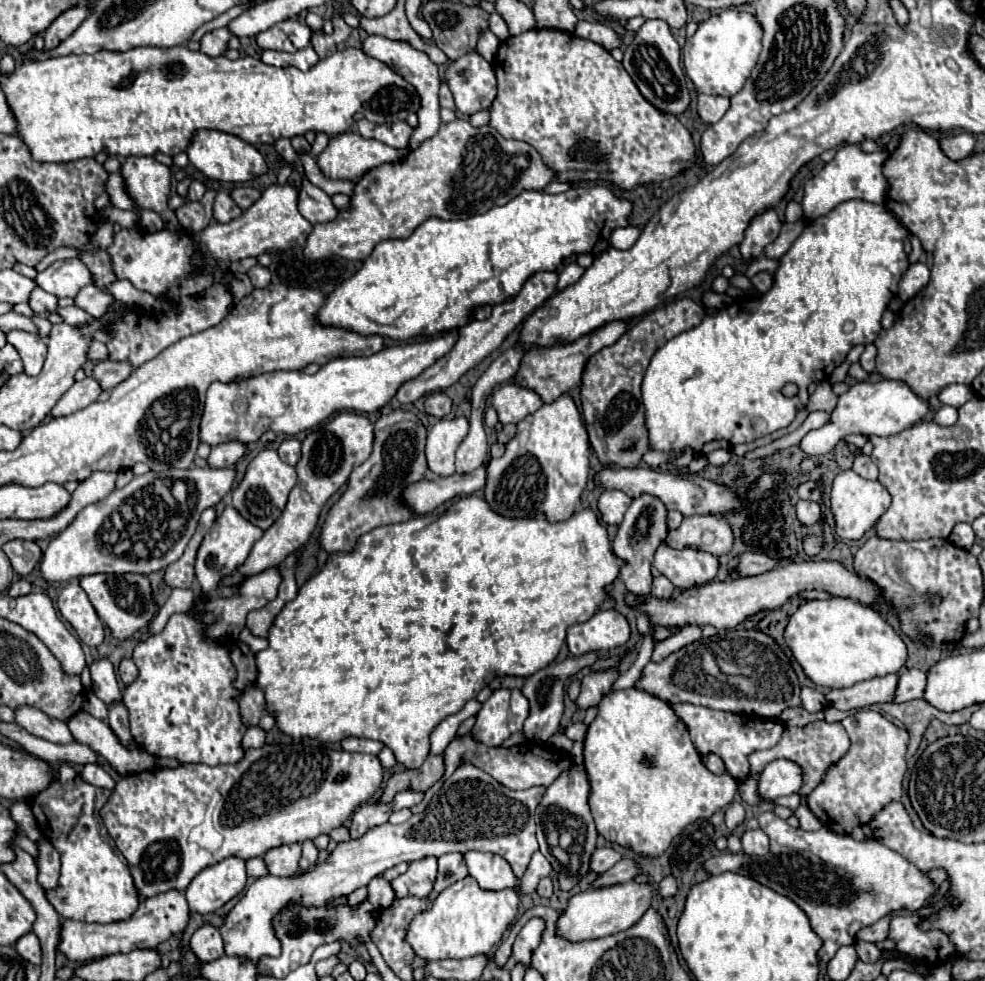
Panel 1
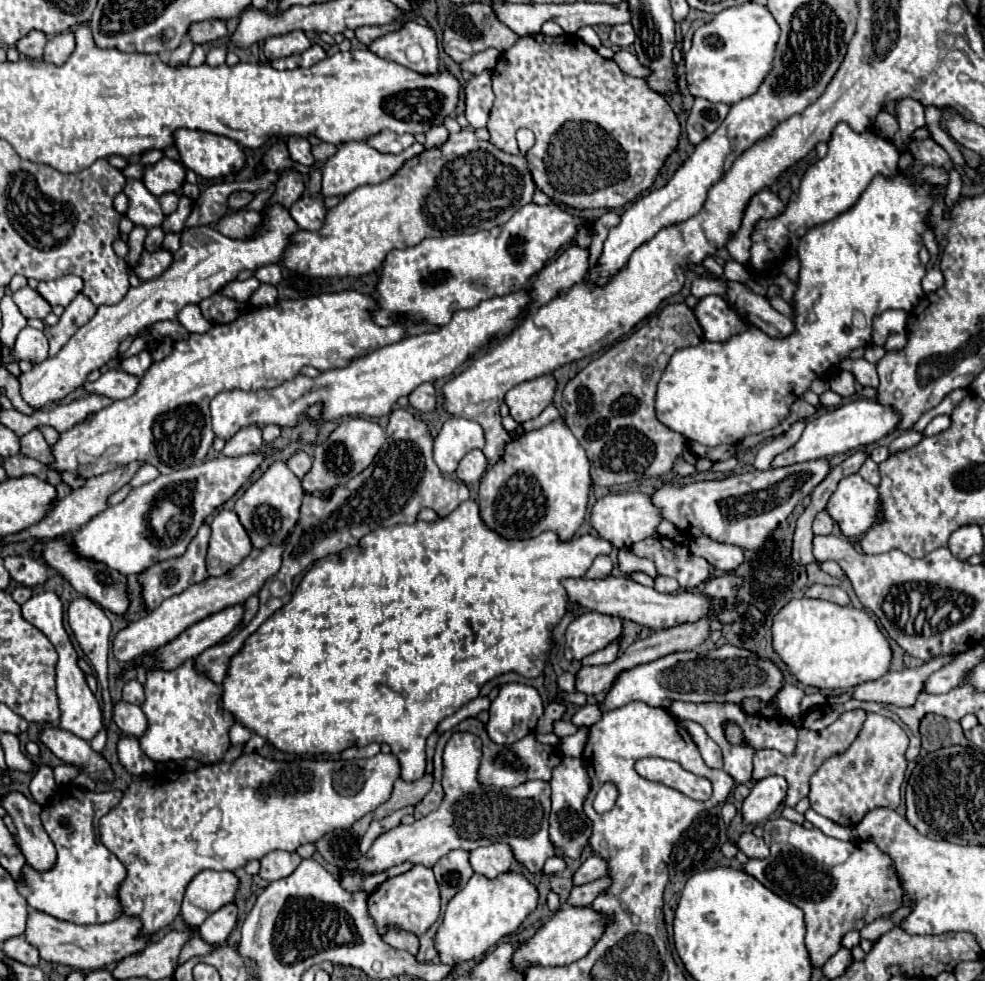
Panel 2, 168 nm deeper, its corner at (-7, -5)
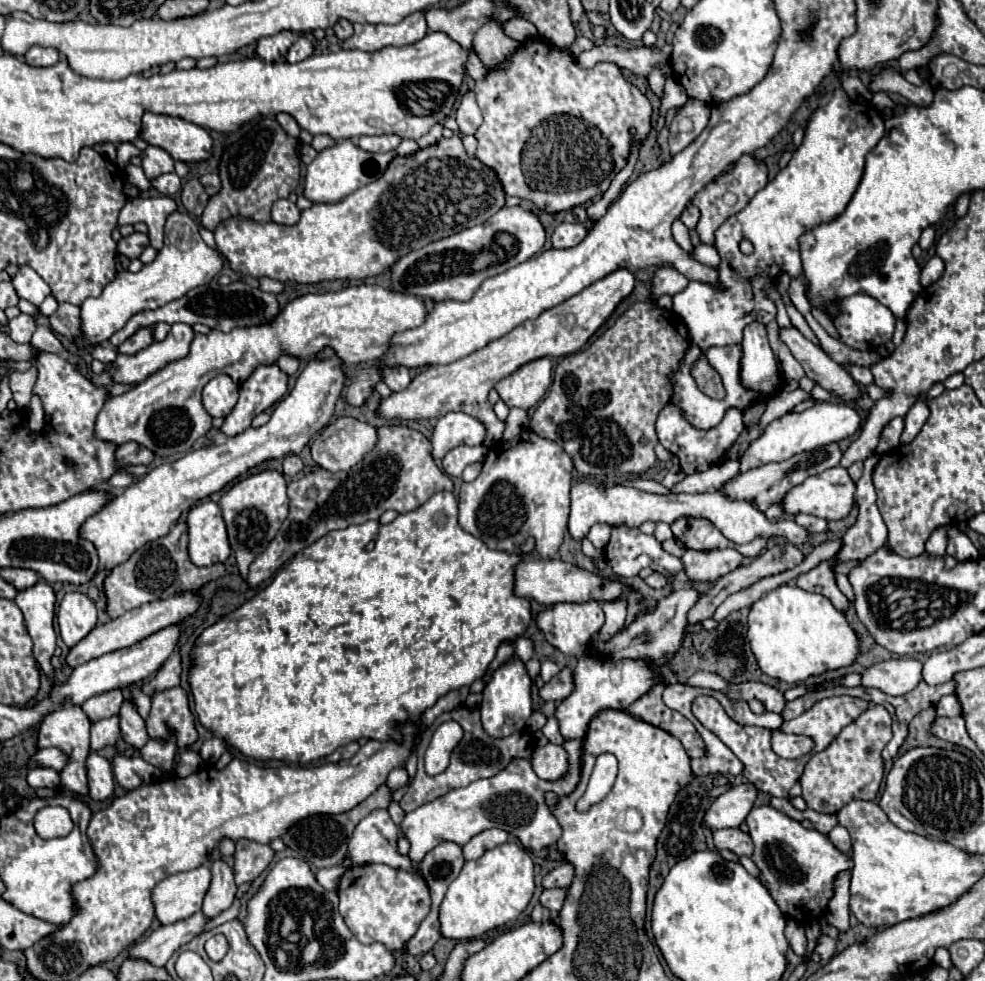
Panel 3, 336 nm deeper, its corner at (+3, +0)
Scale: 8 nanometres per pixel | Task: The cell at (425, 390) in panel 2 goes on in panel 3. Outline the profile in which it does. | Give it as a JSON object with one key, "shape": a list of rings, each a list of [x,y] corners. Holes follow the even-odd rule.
{"shape":[[[398,367],[398,369],[386,369],[384,373],[384,383],[394,391],[404,391],[410,383],[412,383],[412,377],[410,377],[410,371],[406,367]]]}

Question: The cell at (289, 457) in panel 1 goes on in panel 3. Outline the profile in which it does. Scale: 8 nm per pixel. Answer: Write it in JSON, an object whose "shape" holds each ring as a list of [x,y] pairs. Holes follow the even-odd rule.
{"shape":[[[288,455],[284,457],[284,475],[296,475],[298,471],[302,471],[304,463],[300,461],[298,455]]]}

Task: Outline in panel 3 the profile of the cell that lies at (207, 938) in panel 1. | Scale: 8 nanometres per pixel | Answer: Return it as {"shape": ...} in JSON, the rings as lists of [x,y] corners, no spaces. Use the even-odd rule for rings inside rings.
{"shape":[[[214,861],[210,865],[210,869],[212,869],[212,883],[204,897],[202,913],[208,919],[214,919],[216,915],[220,915],[222,911],[226,911],[232,905],[238,887],[234,883],[234,873],[226,861]]]}

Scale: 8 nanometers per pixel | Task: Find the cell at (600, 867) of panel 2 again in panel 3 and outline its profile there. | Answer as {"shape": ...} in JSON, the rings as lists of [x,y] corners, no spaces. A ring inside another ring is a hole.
{"shape":[[[562,861],[554,871],[550,871],[544,877],[542,885],[546,889],[550,889],[550,887],[570,887],[572,881],[574,881],[574,865],[568,863],[568,861]]]}

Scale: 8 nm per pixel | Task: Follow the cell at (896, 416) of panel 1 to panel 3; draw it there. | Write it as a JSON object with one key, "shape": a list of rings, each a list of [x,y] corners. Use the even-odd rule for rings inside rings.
{"shape":[[[820,401],[820,403],[814,403],[810,409],[802,411],[802,413],[786,413],[782,419],[770,423],[764,431],[764,435],[760,439],[756,439],[748,451],[740,457],[740,471],[746,471],[746,469],[754,469],[758,465],[764,465],[764,463],[776,463],[776,461],[786,461],[790,459],[792,455],[798,455],[798,453],[804,453],[804,451],[812,451],[812,449],[818,449],[822,445],[830,445],[830,443],[838,443],[842,439],[848,439],[852,437],[858,429],[860,429],[860,413],[850,405],[850,403],[844,403],[844,401]]]}

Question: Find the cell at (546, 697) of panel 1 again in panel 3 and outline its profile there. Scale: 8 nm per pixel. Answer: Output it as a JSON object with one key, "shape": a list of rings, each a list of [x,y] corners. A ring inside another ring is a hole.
{"shape":[[[626,599],[602,603],[602,609],[606,613],[606,623],[600,629],[598,641],[606,643],[606,641],[610,641],[624,627],[624,619],[626,619]]]}

